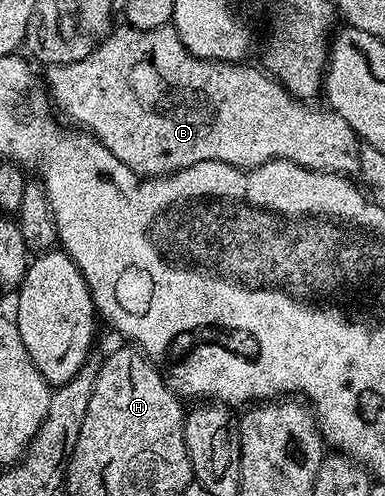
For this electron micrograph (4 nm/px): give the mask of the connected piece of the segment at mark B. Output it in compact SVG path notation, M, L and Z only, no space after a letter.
M127 23L121 26L121 29L120 26L113 28L86 59L47 66L46 92L53 106L59 112L61 109L73 126L97 137L114 159L126 163L126 167L141 177L167 177L169 173L203 161L221 161L239 169L252 169L277 159L293 161L308 169L322 169L326 173L359 174L362 145L342 115L323 108L311 109L311 104L293 97L263 68L196 57L185 47L171 24L153 29L135 29Z

